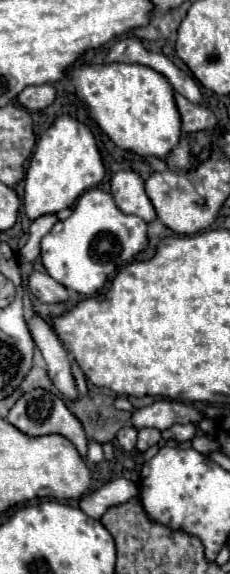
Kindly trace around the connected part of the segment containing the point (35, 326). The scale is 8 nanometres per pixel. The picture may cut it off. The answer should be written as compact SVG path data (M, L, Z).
M34 316L32 322L28 324L30 334L36 342L36 346L40 348L46 366L48 366L48 376L52 380L52 384L60 390L60 394L68 396L70 400L78 400L78 390L76 390L76 382L70 370L70 356L66 352L66 348L62 346L62 342L58 340L58 336L52 332L52 326L48 322L44 322L42 318Z

